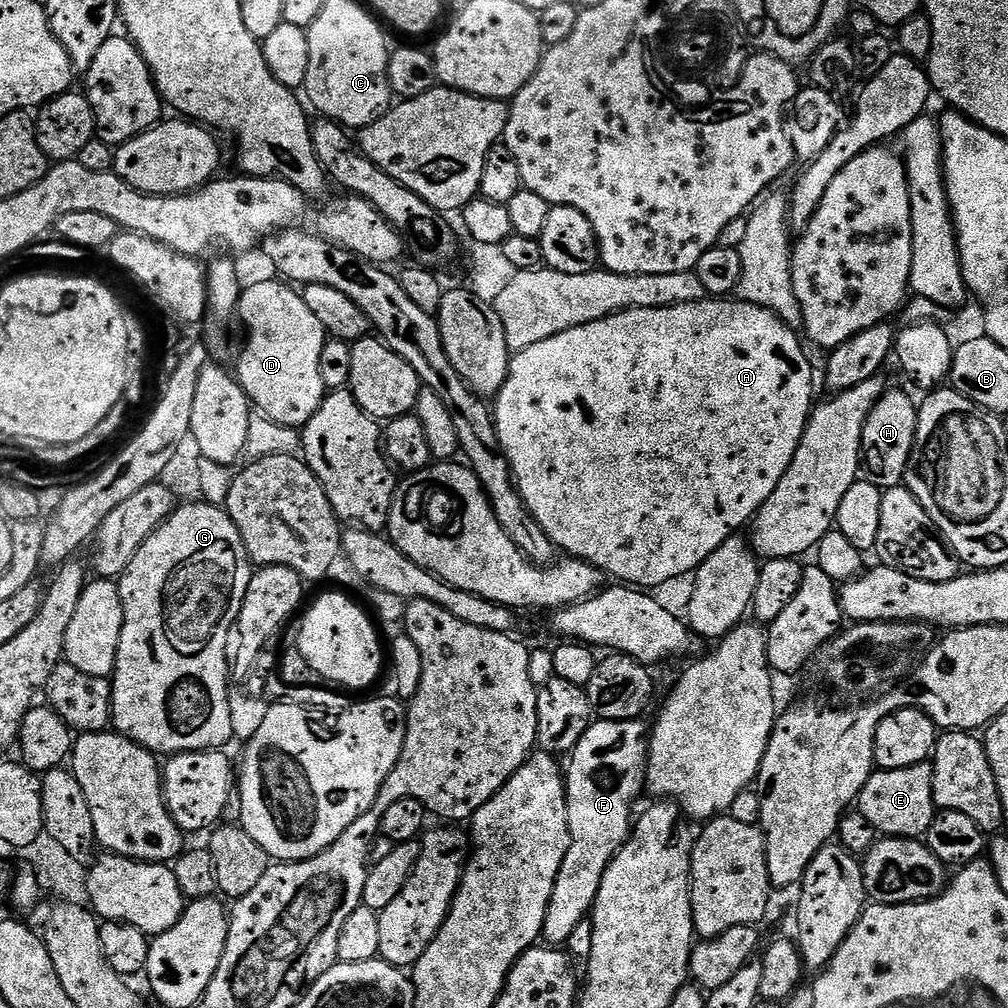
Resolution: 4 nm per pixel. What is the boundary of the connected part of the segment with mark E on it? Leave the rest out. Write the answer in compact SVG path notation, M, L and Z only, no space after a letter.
M925 762L898 770L876 770L858 797L858 811L881 837L915 840L923 837L938 811L932 797L932 765Z

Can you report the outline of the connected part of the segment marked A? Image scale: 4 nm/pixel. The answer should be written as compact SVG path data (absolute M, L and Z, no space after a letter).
M689 298L685 304L676 303L674 306L666 306L665 308L631 308L625 312L616 312L612 316L595 320L589 324L574 326L570 330L562 330L562 334L554 334L554 338L546 338L546 342L534 342L534 346L517 352L511 357L508 365L508 377L504 379L500 391L494 397L494 423L500 449L504 451L504 456L508 459L510 467L512 467L512 479L516 482L516 488L520 491L520 496L524 499L524 504L530 510L530 514L538 522L538 526L542 526L542 530L546 530L546 534L561 553L578 560L585 560L587 564L593 564L596 568L599 568L601 573L608 575L609 572L616 579L613 581L623 582L625 585L635 586L641 590L656 590L652 588L666 583L667 580L676 580L679 576L686 575L687 572L688 575L695 573L700 563L706 558L710 558L710 554L714 554L714 550L718 550L718 546L722 546L727 542L729 536L739 533L743 524L745 527L751 521L758 509L766 502L766 498L770 498L770 494L774 494L774 486L778 486L782 474L786 474L786 470L800 445L804 427L808 425L808 415L812 413L814 407L814 399L812 400L812 364L808 361L803 346L800 345L801 337L793 329L783 324L770 310L745 300L739 298L703 299Z

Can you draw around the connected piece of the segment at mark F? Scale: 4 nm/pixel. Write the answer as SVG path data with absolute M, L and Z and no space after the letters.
M597 719L582 734L580 741L572 747L566 760L564 793L566 794L566 814L568 815L568 833L570 846L566 850L566 858L562 858L562 866L558 870L558 878L554 882L554 894L550 894L550 906L546 906L546 922L542 940L548 946L564 946L570 934L578 924L589 919L594 902L598 898L598 886L602 886L602 874L610 866L610 862L620 853L620 847L628 840L630 825L634 820L632 803L636 795L642 792L644 770L648 766L649 725L643 719L637 720L602 720Z

